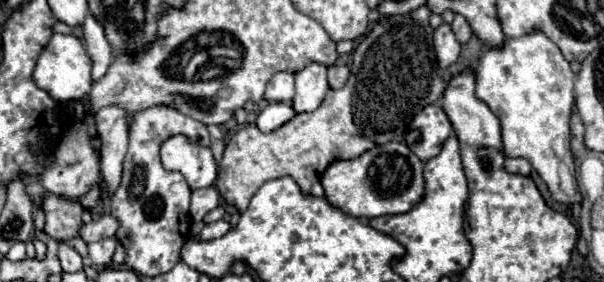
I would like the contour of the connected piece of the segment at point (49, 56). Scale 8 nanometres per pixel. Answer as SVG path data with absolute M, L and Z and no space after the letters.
M53 34L51 42L45 46L43 54L37 60L33 78L35 84L43 90L47 90L57 102L77 102L89 96L93 80L91 80L91 58L85 52L83 42L77 36L65 36L65 34Z

